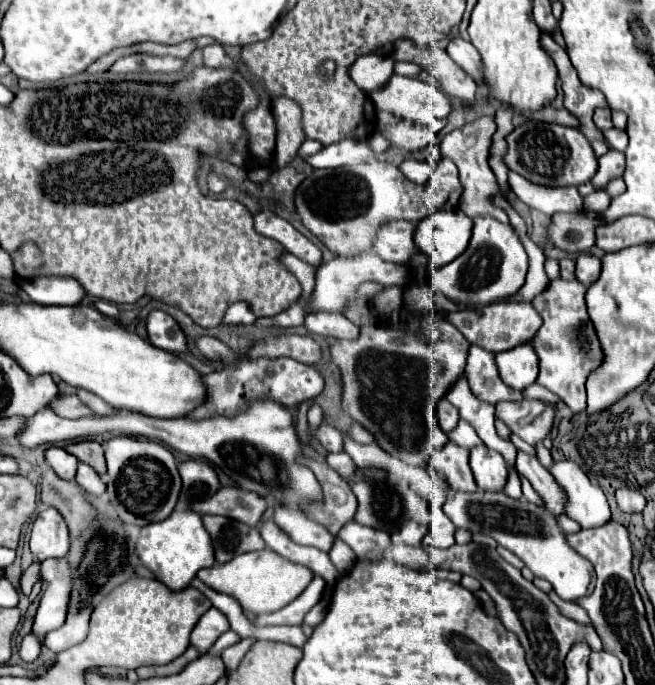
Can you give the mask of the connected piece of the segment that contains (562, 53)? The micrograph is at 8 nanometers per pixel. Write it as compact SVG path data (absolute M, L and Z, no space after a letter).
M546 32L540 34L540 46L546 50L546 54L554 60L558 68L558 76L562 80L564 90L564 108L582 122L582 132L586 134L588 140L602 140L600 130L592 122L592 114L596 108L608 108L604 94L598 92L596 88L586 86L578 78L578 72L574 70L566 50L558 46L550 34Z

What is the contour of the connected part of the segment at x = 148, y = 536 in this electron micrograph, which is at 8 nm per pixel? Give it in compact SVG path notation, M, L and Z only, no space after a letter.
M172 512L166 520L144 526L136 542L136 554L140 556L140 562L154 574L154 578L172 592L184 590L198 570L214 564L212 540L202 526L200 514L196 512Z

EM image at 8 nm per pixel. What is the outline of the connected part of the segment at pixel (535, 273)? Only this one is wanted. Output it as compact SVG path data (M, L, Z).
M498 198L496 202L498 202L500 206L506 206L506 212L508 212L508 216L510 216L510 224L514 224L514 228L518 228L518 235L529 256L528 276L526 276L524 286L522 286L514 296L502 298L502 300L498 300L498 302L530 302L530 300L540 292L540 288L544 288L546 282L548 282L546 272L544 272L544 256L542 256L540 248L538 248L527 235L524 220L510 208L510 204L506 202L506 198Z

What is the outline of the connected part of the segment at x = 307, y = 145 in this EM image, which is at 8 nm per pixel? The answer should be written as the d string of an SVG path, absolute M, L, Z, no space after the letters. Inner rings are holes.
M306 140L301 145L298 155L305 159L306 157L315 154L316 152L320 151L323 148L323 145L319 142L316 142L314 140Z

